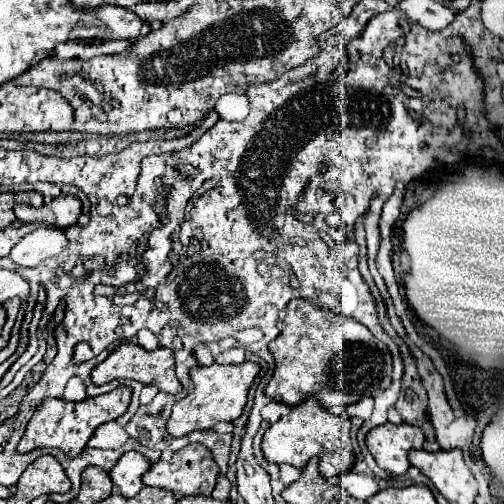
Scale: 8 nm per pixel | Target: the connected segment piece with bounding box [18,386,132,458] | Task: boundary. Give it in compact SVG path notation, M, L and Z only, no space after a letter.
M118 386L116 390L96 396L96 398L86 398L82 402L66 402L60 398L46 398L30 418L26 432L18 444L18 452L26 454L34 448L60 448L66 456L74 458L78 456L84 448L94 430L110 420L116 420L122 416L130 404L130 394L132 390L128 386Z

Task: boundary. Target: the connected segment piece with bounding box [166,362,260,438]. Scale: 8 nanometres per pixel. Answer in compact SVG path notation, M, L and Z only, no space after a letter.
M242 362L242 364L212 364L212 366L194 366L190 370L192 390L186 398L178 400L172 408L172 416L166 422L166 430L174 436L186 436L194 430L210 430L218 422L232 422L242 414L246 404L248 390L258 374L260 366L256 362Z

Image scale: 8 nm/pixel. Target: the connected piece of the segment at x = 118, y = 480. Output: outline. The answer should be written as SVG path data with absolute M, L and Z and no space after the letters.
M130 450L116 462L116 466L110 472L110 478L120 488L122 496L132 498L132 496L136 496L140 492L142 474L148 468L150 468L150 460L144 458L140 452Z

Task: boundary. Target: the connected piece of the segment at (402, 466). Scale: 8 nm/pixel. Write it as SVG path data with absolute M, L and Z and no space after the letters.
M386 422L368 432L366 446L384 472L400 476L410 468L408 452L424 446L424 434L416 426Z

